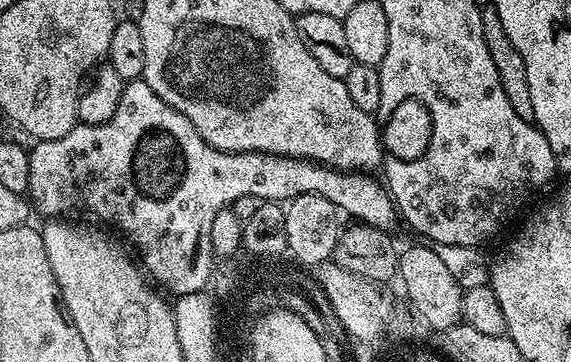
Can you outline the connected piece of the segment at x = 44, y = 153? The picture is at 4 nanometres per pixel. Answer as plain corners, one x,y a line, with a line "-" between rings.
144,78
130,79
126,82
123,97
119,97
119,105
116,106
115,115
111,117
111,121
107,121
103,125
78,123
76,127
71,129
71,133
67,133
61,139
43,139
34,142
32,145
34,147
31,147
29,151
31,181
29,182
27,198
35,208
36,214
38,211
41,215
49,215
45,217
73,217
73,214
78,211
81,215
98,215
103,222
110,223
113,227
118,227
137,246
137,251
141,254
141,259
139,258
140,266
147,272
148,278
154,284
164,288
166,292
173,291
174,296
186,295
187,289
196,289
197,291
197,285
189,285
189,279
191,279
191,253
193,253
197,235
200,234
201,229
211,229
209,219
215,221
215,213
219,213
225,207
233,204
235,197
253,195
256,199
262,201
288,201
300,195
318,195
319,197
327,197
327,201
331,201
337,206
338,212
344,213
346,216
348,216
347,214
354,215
354,220
363,222
368,227
377,227
381,231
392,232
394,230
393,226
399,223
397,205
393,202
393,197
389,194
386,184
381,181
376,183
372,174
335,171
332,167
324,167
323,164
315,163
311,159
288,159
285,155
262,155
256,151
243,151
240,153
216,151
210,143
203,141
203,137
197,132
195,125
191,125
191,121
187,121
187,117
183,117
183,113
179,113
171,105
167,105
167,101
163,101
163,97
159,97
155,93
155,89
151,89
151,85
145,83

